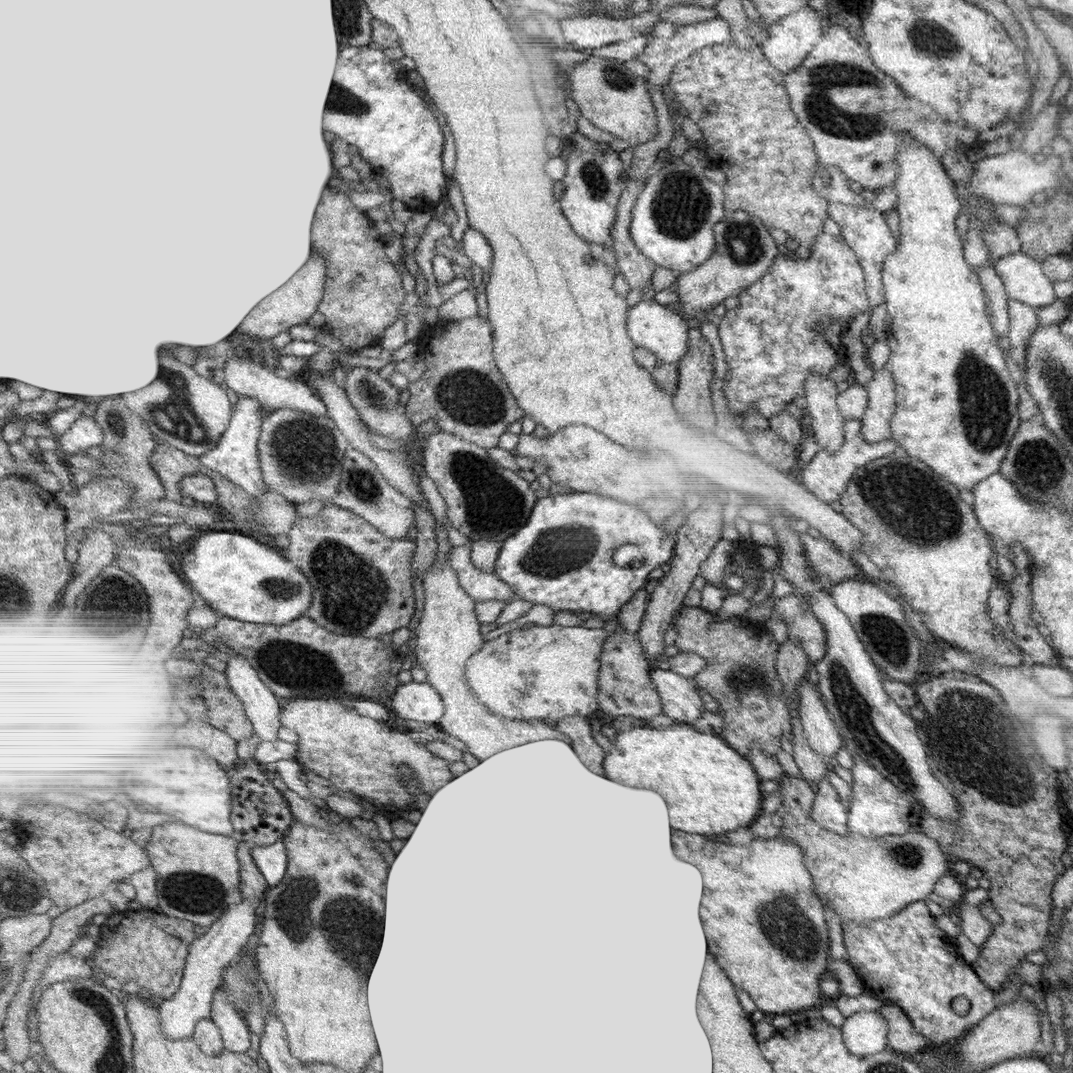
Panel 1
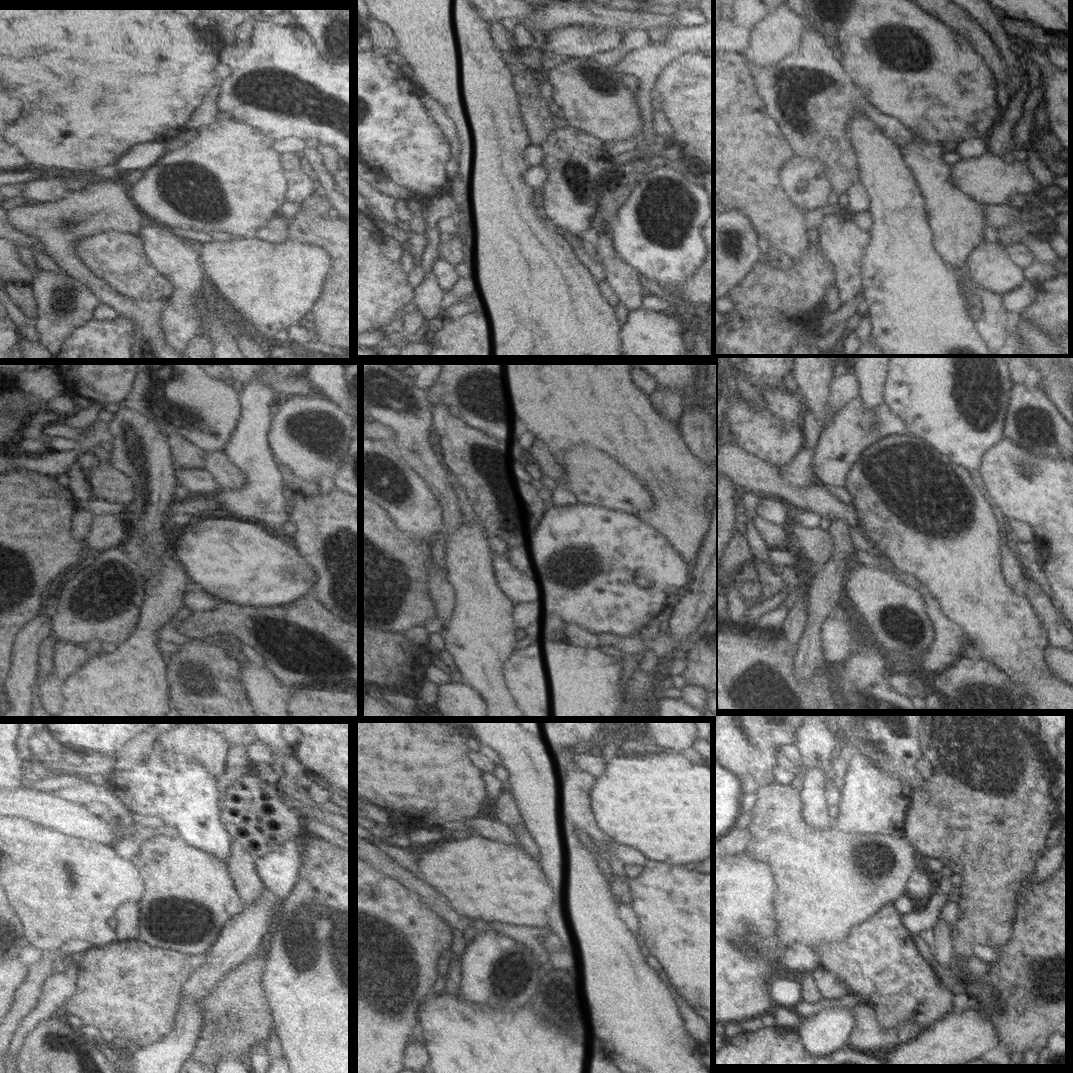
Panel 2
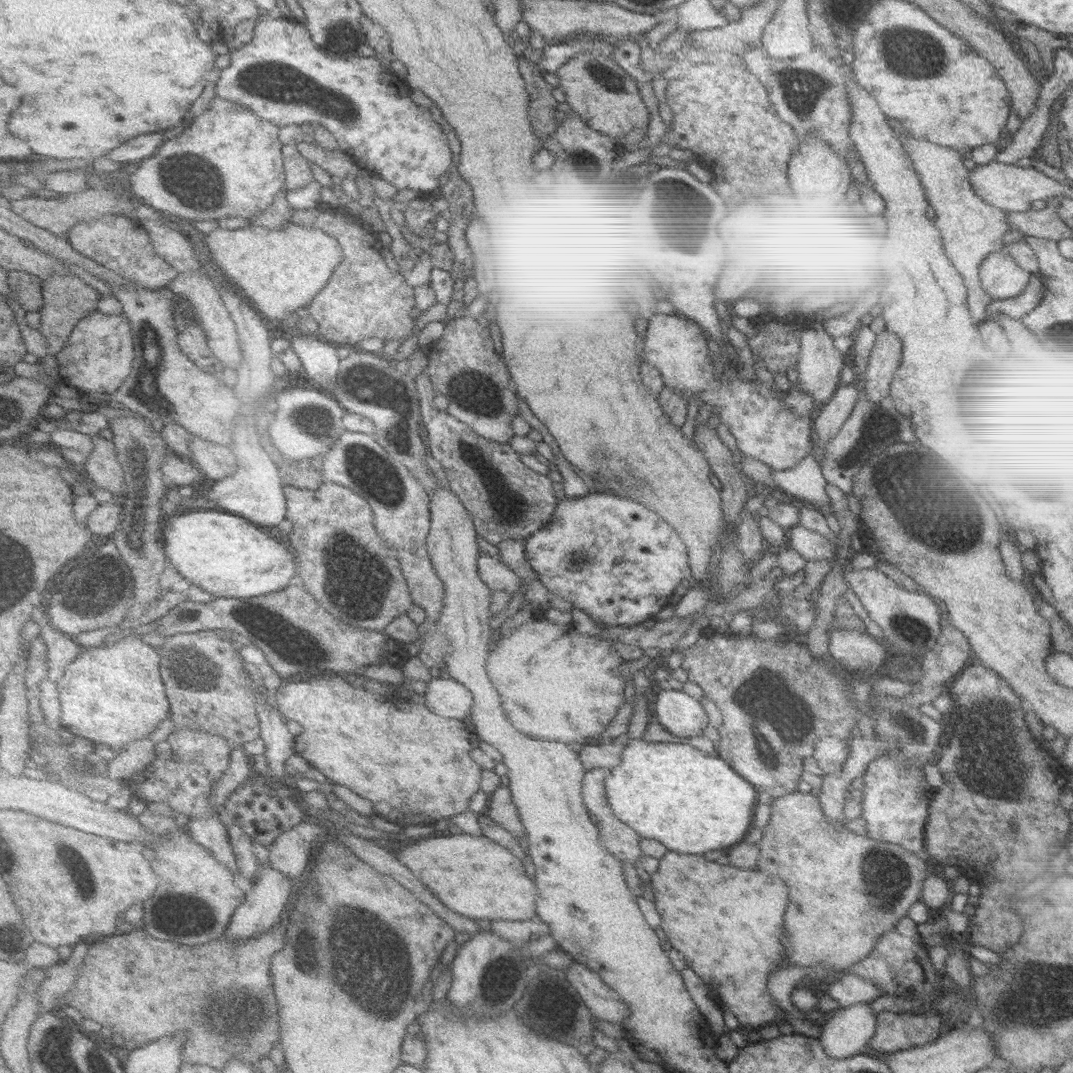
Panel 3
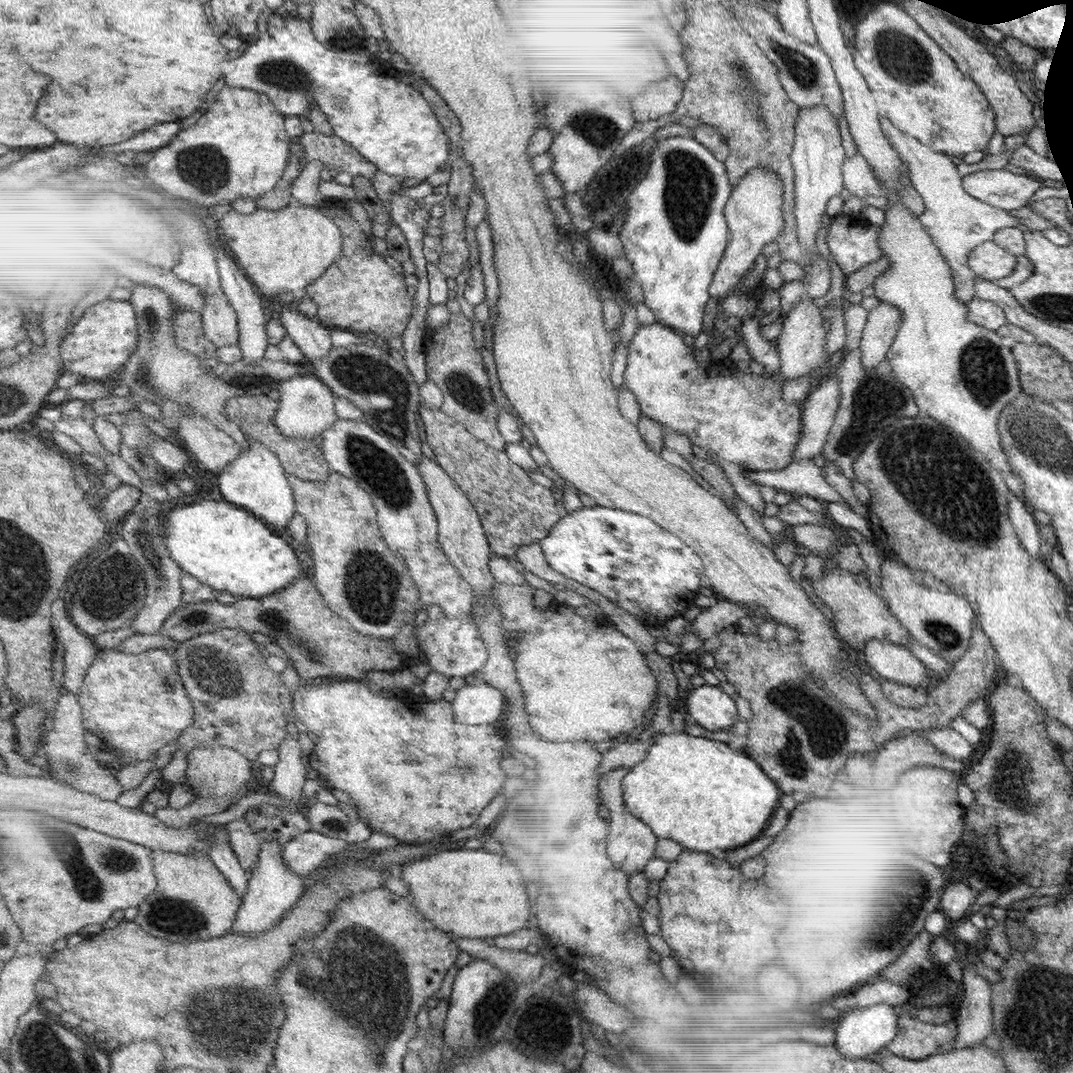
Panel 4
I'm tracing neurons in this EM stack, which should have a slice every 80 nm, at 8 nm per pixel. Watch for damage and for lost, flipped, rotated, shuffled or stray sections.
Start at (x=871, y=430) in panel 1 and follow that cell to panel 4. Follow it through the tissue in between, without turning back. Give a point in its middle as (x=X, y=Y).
(x=882, y=323)

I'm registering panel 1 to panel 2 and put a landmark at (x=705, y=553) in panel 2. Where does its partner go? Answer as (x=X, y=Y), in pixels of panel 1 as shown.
(x=692, y=531)

